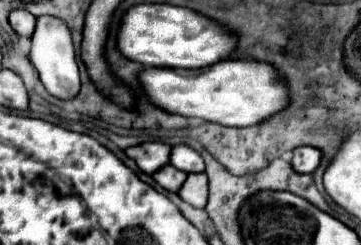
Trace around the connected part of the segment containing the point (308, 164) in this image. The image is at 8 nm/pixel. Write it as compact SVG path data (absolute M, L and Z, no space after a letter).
M299 146L299 148L293 150L291 166L299 174L311 174L319 166L319 160L321 160L321 152L317 148Z

